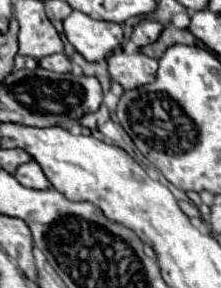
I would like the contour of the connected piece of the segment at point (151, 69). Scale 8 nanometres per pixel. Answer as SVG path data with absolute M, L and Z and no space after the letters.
M114 52L108 56L108 72L114 82L124 90L134 90L144 84L150 84L158 72L158 60L146 54L126 54Z

